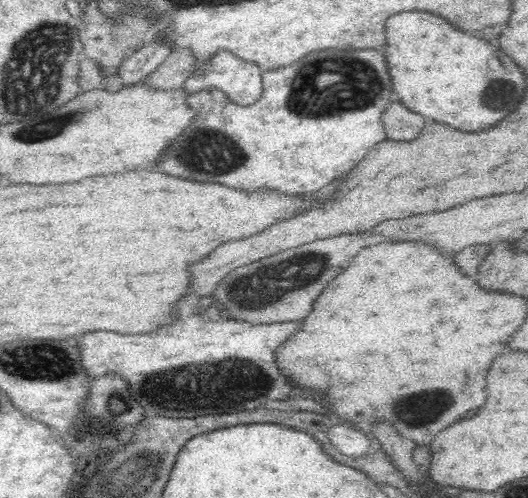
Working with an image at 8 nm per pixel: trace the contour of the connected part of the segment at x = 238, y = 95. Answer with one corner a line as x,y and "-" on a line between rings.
217,51
210,59
203,61
200,64
198,73
193,73
183,84
183,91
188,96
193,96
195,92
201,92
205,88
221,90
233,102
241,104
241,106
249,106
249,104
257,102
261,98
261,92
263,92
261,68
251,64
251,62
243,62
241,58
237,58
231,51

